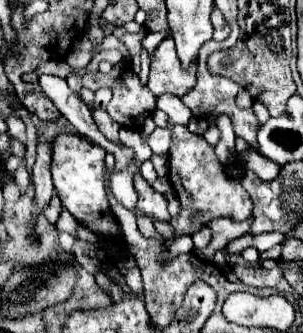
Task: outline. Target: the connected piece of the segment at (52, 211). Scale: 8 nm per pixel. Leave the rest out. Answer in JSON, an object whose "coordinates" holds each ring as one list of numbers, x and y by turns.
{"coordinates":[[52,196,52,200,50,200,48,208,44,210,44,216,50,220,50,224,56,224,56,222,58,222,58,218,60,218,60,212,62,212,62,206,58,204,58,198,56,198,56,196]]}

